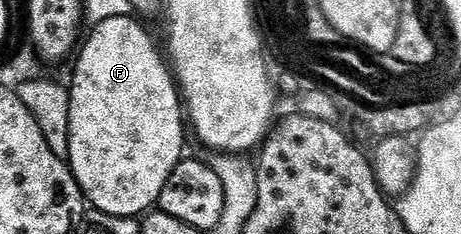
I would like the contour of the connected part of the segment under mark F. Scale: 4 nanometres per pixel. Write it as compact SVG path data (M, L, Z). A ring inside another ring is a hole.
M128 16L105 19L103 22L94 23L93 30L95 31L88 36L87 43L83 47L81 47L82 45L78 47L78 50L80 49L79 59L75 62L75 75L71 78L71 84L69 83L71 107L69 108L68 152L65 158L77 180L82 197L86 201L88 198L96 206L100 215L107 214L110 217L134 218L150 211L158 203L173 168L184 157L183 126L185 130L185 114L181 109L181 95L177 89L177 83L160 47L158 50L154 40L147 35L146 28L141 23L134 22L133 19L134 17Z

